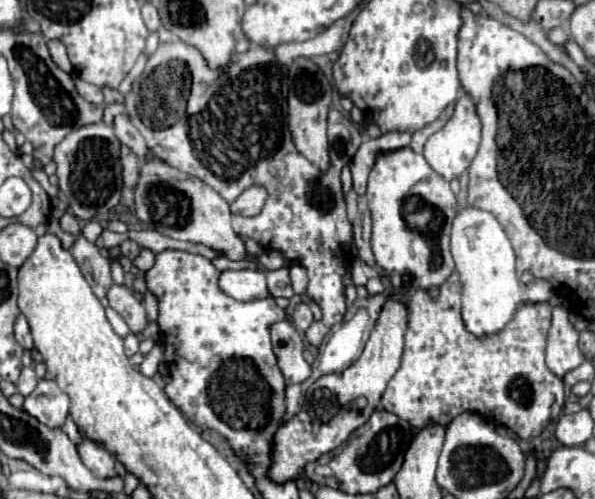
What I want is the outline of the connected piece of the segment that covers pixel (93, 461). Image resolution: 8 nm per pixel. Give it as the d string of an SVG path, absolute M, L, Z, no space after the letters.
M85 438L81 444L77 444L77 452L81 462L99 478L111 478L115 476L115 466L113 466L113 458L111 454L105 450L103 444L93 442L89 438Z

